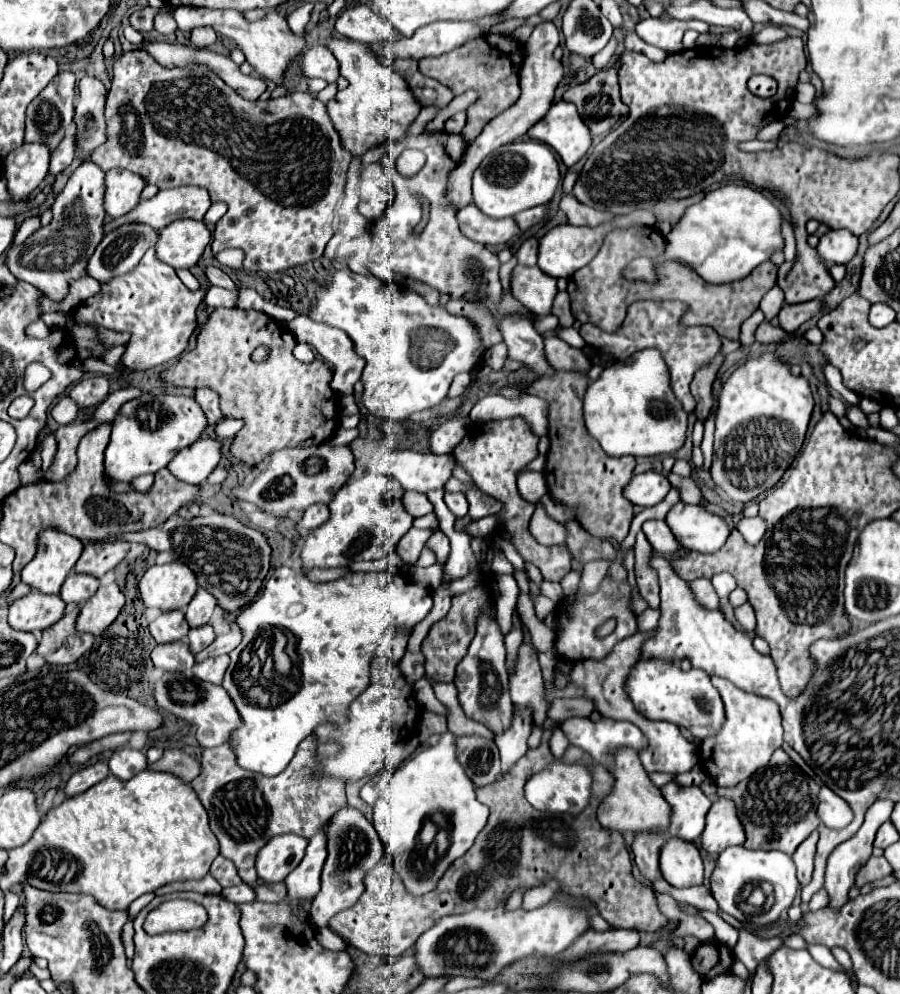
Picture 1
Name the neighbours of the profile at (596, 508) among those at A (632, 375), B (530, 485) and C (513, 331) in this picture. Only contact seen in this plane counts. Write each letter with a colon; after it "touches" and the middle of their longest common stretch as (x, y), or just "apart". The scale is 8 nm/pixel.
A: touches (594, 437)
B: touches (545, 483)
C: touches (547, 376)

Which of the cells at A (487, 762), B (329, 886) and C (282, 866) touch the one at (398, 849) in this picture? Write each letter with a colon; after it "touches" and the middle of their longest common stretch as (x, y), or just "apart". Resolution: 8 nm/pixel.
A: touches (461, 766)
B: touches (380, 838)
C: apart

